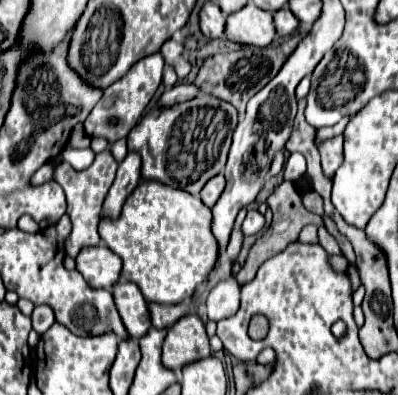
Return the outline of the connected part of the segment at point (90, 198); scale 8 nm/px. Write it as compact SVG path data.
M104 150L104 152L96 154L96 160L92 162L92 166L86 168L86 170L82 170L82 172L76 172L66 162L60 162L56 166L54 180L64 188L64 194L68 198L68 214L72 218L72 234L70 234L68 244L66 244L66 254L70 258L76 258L82 248L86 248L86 246L98 246L102 242L102 238L98 236L98 222L100 222L102 202L106 198L108 188L114 182L114 176L116 176L116 168L118 168L118 164L112 158L110 150Z

